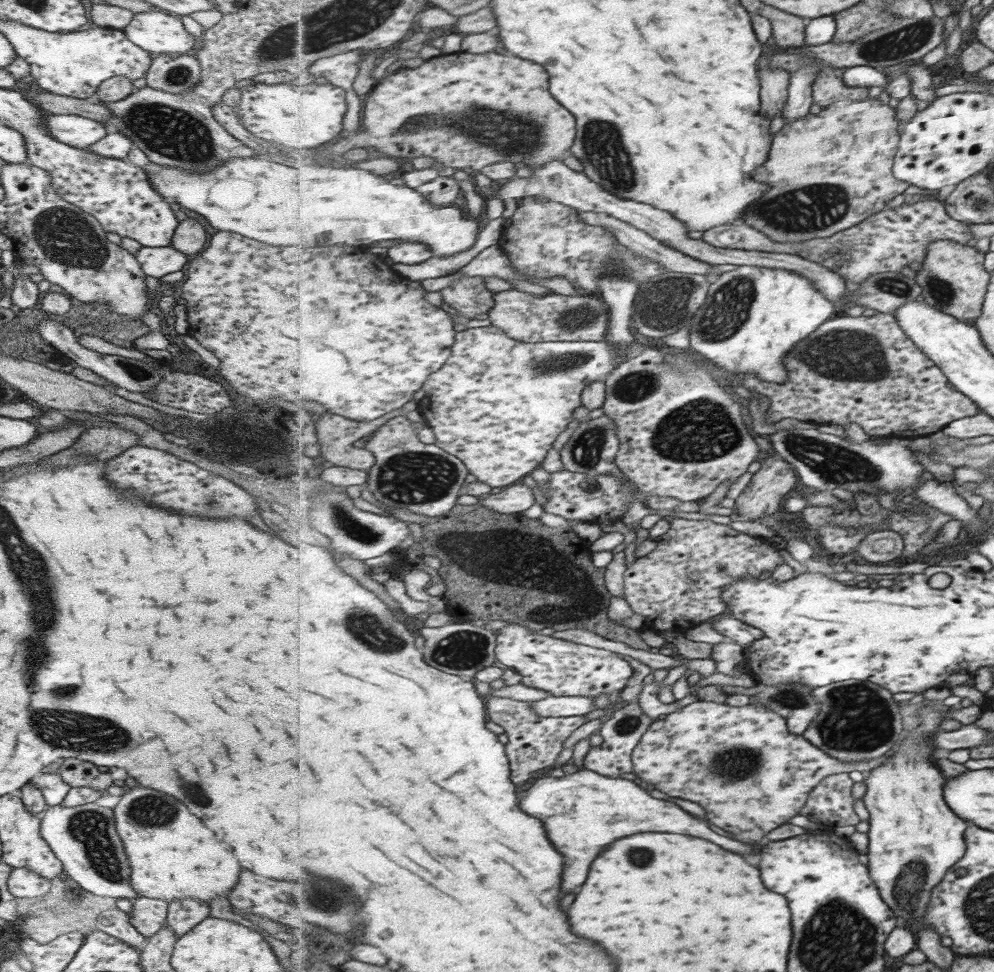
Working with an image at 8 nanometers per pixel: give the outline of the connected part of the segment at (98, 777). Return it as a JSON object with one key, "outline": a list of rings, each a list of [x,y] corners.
{"outline":[[[67,758],[59,766],[57,773],[70,787],[87,787],[103,794],[113,782],[109,772],[99,772],[97,767],[94,762]]]}

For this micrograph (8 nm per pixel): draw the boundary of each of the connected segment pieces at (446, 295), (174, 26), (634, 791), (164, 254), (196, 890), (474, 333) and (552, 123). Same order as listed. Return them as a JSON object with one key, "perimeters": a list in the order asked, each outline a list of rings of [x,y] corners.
{"perimeters":[[[[462,276],[456,284],[447,286],[445,290],[441,290],[443,301],[459,312],[461,322],[472,320],[480,314],[489,314],[491,308],[495,306],[494,296],[497,293],[489,291],[489,288],[485,286],[485,280],[481,276]]],[[[155,9],[133,13],[131,20],[121,30],[127,37],[127,40],[153,55],[178,55],[193,50],[193,40],[195,38],[183,29],[179,17],[162,10]]],[[[581,770],[573,776],[563,775],[559,778],[548,775],[535,779],[525,791],[523,810],[527,814],[537,816],[547,826],[551,842],[565,856],[565,872],[563,872],[563,894],[575,892],[581,884],[585,884],[593,860],[615,842],[615,838],[625,838],[639,832],[675,832],[675,834],[691,834],[697,838],[711,840],[731,852],[747,854],[753,852],[753,846],[745,842],[727,838],[709,828],[705,820],[695,818],[673,802],[653,798],[639,784],[631,782],[631,777],[611,778],[591,770]]],[[[171,245],[141,247],[133,255],[144,274],[157,279],[169,272],[177,272],[187,264],[186,254],[175,250]]],[[[139,785],[125,788],[120,797],[112,810],[115,831],[127,856],[131,888],[138,897],[156,898],[167,904],[181,899],[207,903],[223,896],[237,882],[239,866],[231,848],[217,846],[213,832],[189,814],[179,800]]],[[[487,326],[486,328],[460,328],[458,334],[455,336],[455,345],[452,348],[452,354],[450,360],[443,365],[441,370],[438,370],[431,377],[427,379],[423,386],[425,392],[425,400],[429,400],[429,406],[423,408],[421,413],[425,417],[427,425],[433,430],[436,436],[436,446],[441,447],[449,454],[459,457],[466,467],[471,472],[471,479],[476,479],[481,482],[485,482],[493,488],[504,488],[509,485],[515,484],[524,476],[527,476],[539,468],[547,452],[554,448],[554,442],[558,440],[559,435],[567,430],[567,424],[573,422],[573,412],[583,406],[583,392],[585,392],[589,384],[593,382],[606,382],[609,375],[613,374],[614,370],[619,364],[625,362],[626,356],[634,356],[638,354],[639,347],[636,346],[638,342],[627,347],[627,349],[619,349],[611,343],[606,341],[595,342],[539,342],[533,344],[533,342],[519,342],[513,338],[507,336],[505,330],[497,328],[497,326]]],[[[467,51],[449,56],[437,56],[413,70],[397,70],[382,78],[373,92],[363,99],[361,126],[358,135],[350,135],[331,145],[331,154],[343,156],[350,149],[365,147],[381,151],[385,156],[404,161],[430,156],[447,168],[472,168],[480,172],[496,162],[541,165],[563,160],[577,138],[575,116],[561,106],[549,92],[549,72],[529,60],[512,54],[469,54]]]]}

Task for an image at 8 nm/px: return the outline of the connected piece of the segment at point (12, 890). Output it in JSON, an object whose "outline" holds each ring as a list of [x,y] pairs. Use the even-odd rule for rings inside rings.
{"outline":[[[13,868],[6,880],[9,894],[25,900],[43,896],[51,888],[51,885],[52,882],[49,879],[31,872],[27,868]]]}

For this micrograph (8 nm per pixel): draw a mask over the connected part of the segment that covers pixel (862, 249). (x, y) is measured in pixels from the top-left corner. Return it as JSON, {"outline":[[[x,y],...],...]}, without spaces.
{"outline":[[[922,198],[911,205],[903,203],[893,209],[882,210],[867,218],[866,221],[853,226],[853,228],[842,230],[829,238],[814,238],[804,241],[802,242],[804,250],[799,255],[829,267],[844,279],[860,284],[871,275],[884,272],[900,273],[911,262],[921,263],[927,254],[928,246],[938,240],[954,240],[967,245],[969,240],[973,240],[973,238],[970,235],[970,230],[966,228],[966,223],[959,222],[959,219],[954,219],[948,213],[946,203],[936,198]]]}

